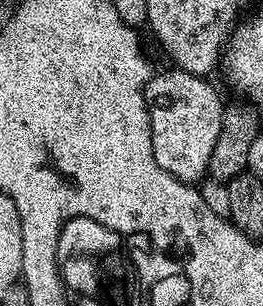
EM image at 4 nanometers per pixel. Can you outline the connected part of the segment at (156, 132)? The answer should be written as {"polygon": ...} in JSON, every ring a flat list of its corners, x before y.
{"polygon":[[184,71,172,72,158,72,149,80,148,96,157,97,157,106,154,104,149,111,149,126,153,132,153,154,159,167,172,177,177,177,186,183,197,183,208,174,211,151,215,151,215,143,223,128,221,101,217,98,216,91,211,86,205,85,204,76]]}

